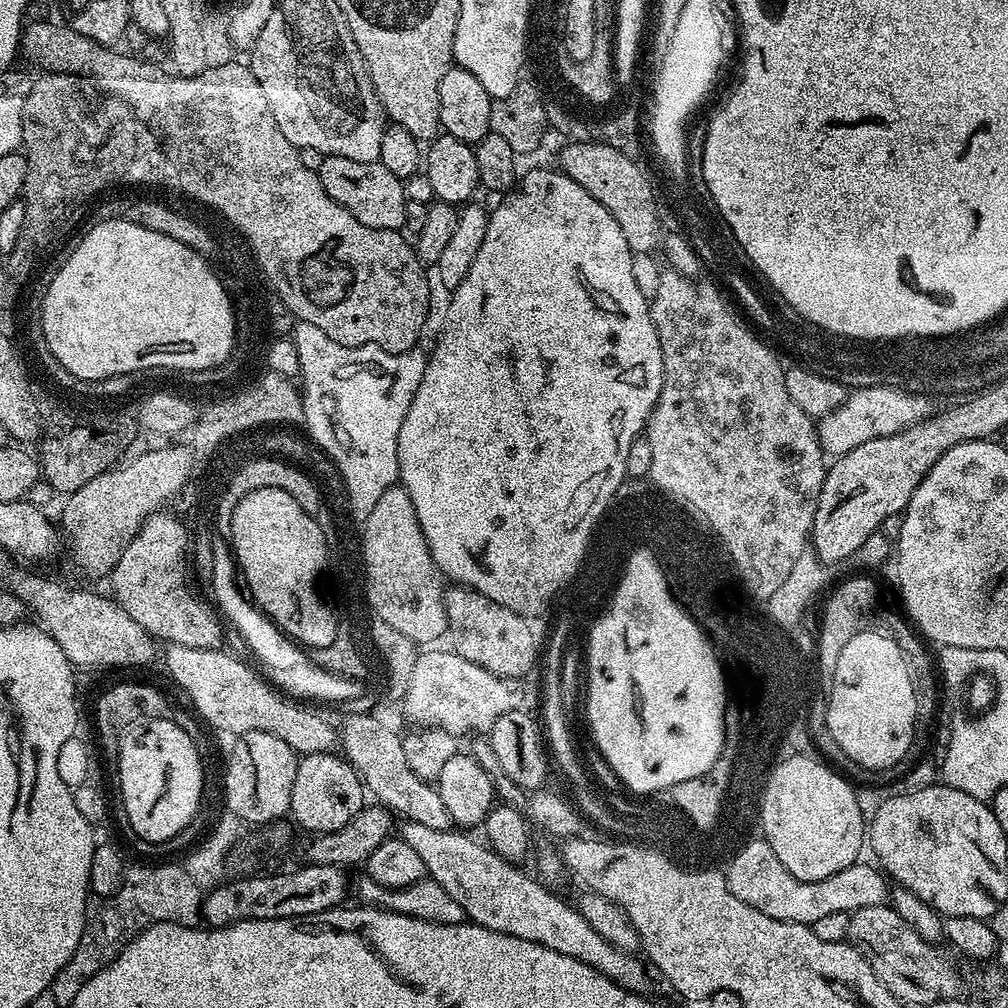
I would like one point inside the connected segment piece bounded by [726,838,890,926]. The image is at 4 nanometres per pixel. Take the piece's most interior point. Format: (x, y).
(755, 875)

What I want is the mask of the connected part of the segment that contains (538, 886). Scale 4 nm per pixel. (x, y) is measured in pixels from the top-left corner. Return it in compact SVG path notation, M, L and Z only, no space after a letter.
M413 820L403 825L402 839L410 846L414 846L424 863L424 871L434 882L446 890L462 906L465 917L473 924L480 924L502 934L510 934L514 938L526 938L526 942L538 942L550 950L558 950L558 954L566 954L566 958L578 958L578 962L586 962L594 970L598 970L606 978L610 978L618 986L622 986L627 992L647 993L648 972L645 961L639 955L618 950L616 946L610 946L610 942L603 940L597 932L582 918L579 907L567 904L560 896L555 896L551 887L545 886L535 875L523 872L523 867L511 864L502 859L498 853L493 852L487 843L479 839L471 840L471 835L460 830L443 832L442 830L430 830L430 826L422 826Z

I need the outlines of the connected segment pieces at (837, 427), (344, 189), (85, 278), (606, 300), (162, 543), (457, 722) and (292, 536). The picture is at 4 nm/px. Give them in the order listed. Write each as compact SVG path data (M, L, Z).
M874 384L872 387L857 388L849 391L842 406L838 406L830 414L819 417L818 437L820 447L829 457L845 456L854 446L862 446L862 442L874 442L874 438L886 438L886 434L898 434L898 430L906 430L918 422L933 415L934 407L927 395L918 392L903 392L901 388L889 388L883 384Z
M325 156L320 167L322 190L338 202L338 206L346 206L362 226L374 226L378 230L397 230L404 228L406 206L409 199L404 195L404 181L399 180L379 160L374 162L354 162L354 158L341 156Z
M126 218L104 221L90 229L66 258L65 264L54 274L53 281L45 291L44 303L41 306L41 326L54 358L70 374L88 380L104 380L112 375L130 374L131 372L144 374L147 368L168 370L172 366L177 369L200 370L203 374L207 374L212 367L226 365L230 355L234 352L236 342L232 339L232 319L226 318L226 301L224 301L219 284L216 284L216 280L211 278L211 273L202 270L202 266L198 262L201 253L190 247L187 243L178 242L175 236L146 230L146 226L138 226Z
M532 168L528 173L519 177L514 190L509 191L503 197L504 200L496 209L491 209L486 226L486 238L482 238L482 246L478 250L478 258L474 258L474 266L470 266L470 274L462 278L462 282L451 293L452 301L448 304L448 313L444 316L444 333L436 340L436 349L432 356L427 357L428 365L422 374L422 382L418 386L418 394L414 394L414 402L410 402L410 410L406 410L406 418L402 422L402 430L398 430L398 466L400 467L399 483L408 491L414 502L414 510L420 515L422 534L428 540L430 554L436 557L436 565L449 581L459 582L461 585L474 588L477 592L492 597L494 602L507 604L510 610L530 609L545 599L546 594L552 590L552 584L559 584L562 578L568 577L568 568L576 568L576 552L584 545L584 528L591 527L592 520L598 518L600 504L605 505L609 496L616 493L622 478L628 476L626 470L626 454L628 444L634 442L637 436L645 431L648 415L652 412L652 406L658 402L660 387L664 381L664 363L662 362L662 346L658 342L658 330L654 330L652 310L649 297L644 296L640 284L636 281L636 268L632 265L634 253L632 247L626 242L622 234L622 226L614 222L610 210L598 202L574 178L570 178L562 170L552 168Z
M161 510L146 520L122 558L118 558L110 573L111 595L142 629L157 641L164 640L165 645L190 646L194 650L223 649L226 637L210 619L213 609L201 607L188 590L193 581L188 576L190 553L184 541L187 531L174 522L175 515L166 513Z
M424 650L419 653L417 662L414 665L414 672L410 676L409 688L405 692L405 696L402 699L402 706L404 706L404 712L408 715L408 720L412 723L412 726L419 726L421 729L440 729L448 732L455 738L462 738L467 732L471 734L484 734L487 733L493 726L494 722L498 722L498 718L502 718L502 714L507 712L517 711L521 707L520 704L524 700L524 692L519 688L517 681L512 678L505 678L503 676L495 676L490 670L486 670L482 666L478 666L474 662L466 662L466 658L462 658L454 650L447 650L448 652L428 652L432 650Z
M254 490L254 494L246 494L246 498L234 506L230 545L243 583L248 583L251 599L280 631L308 650L330 646L330 642L336 640L337 613L327 599L320 597L320 588L316 585L320 580L320 571L325 570L329 563L327 543L319 519L302 510L302 506L298 506L286 490Z

